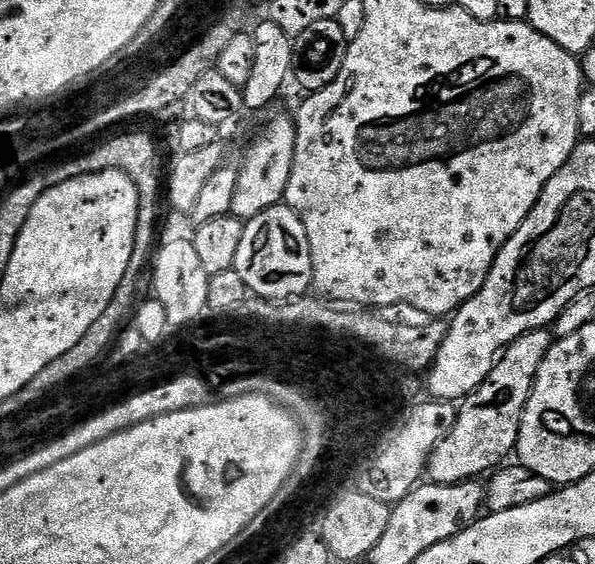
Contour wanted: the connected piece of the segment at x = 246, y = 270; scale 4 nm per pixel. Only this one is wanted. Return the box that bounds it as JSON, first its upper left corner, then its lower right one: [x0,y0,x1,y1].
[234,204,314,302]

